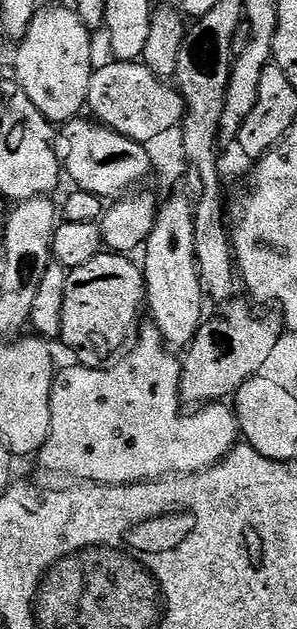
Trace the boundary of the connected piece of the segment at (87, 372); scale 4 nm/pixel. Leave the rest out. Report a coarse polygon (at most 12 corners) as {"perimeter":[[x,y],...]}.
{"perimeter":[[155,328],[51,382],[45,472],[137,485],[240,440],[224,403],[182,417]]}

